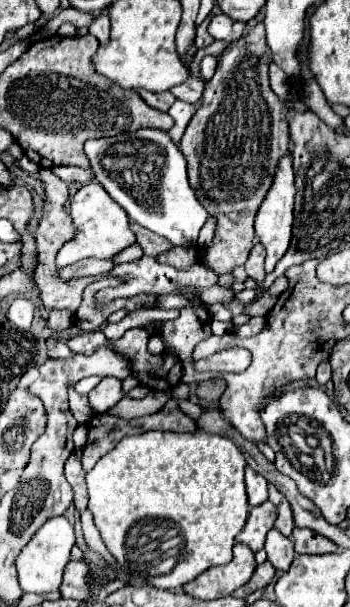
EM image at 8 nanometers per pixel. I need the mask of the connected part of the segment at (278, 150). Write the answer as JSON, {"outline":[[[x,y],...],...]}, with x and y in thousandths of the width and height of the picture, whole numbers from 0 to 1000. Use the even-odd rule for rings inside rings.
{"outline":[[[734,36],[711,53],[677,69],[654,72],[631,99],[620,105],[614,125],[586,138],[574,171],[557,181],[523,227],[511,247],[534,264],[540,303],[574,333],[574,339],[597,349],[597,356],[620,359],[609,402],[591,409],[580,438],[609,445],[614,451],[660,448],[671,438],[689,438],[706,428],[711,412],[723,409],[723,362],[769,303],[780,300],[780,283],[791,280],[791,264],[826,250],[826,211],[820,211],[820,171],[786,158],[769,142],[769,105],[780,102],[774,82],[757,69],[757,43]]]}

